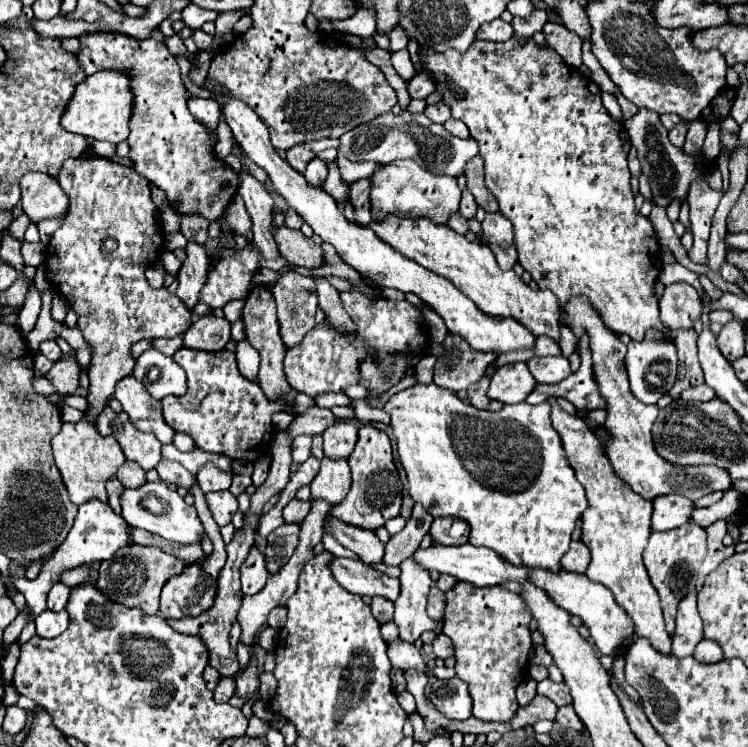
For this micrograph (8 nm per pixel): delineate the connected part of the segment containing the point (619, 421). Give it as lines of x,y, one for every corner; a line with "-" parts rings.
574,297
564,307
564,317
560,319
562,325
570,327
576,339
580,339
584,333
590,339
590,351
592,351
592,371
594,379
598,383
598,391
602,399
606,401
606,421
604,429
608,431
608,441
604,443
606,457
610,459
612,469
620,479
624,479
638,495
652,501
658,495
670,495
678,493
686,499
698,501
708,491
728,491
730,487
730,475
716,467
716,465
698,465
698,467
680,467
674,463
664,461
652,445
652,425
658,415
656,405
644,405
638,399
632,397
628,375
624,367
624,355
626,345
604,325
600,313
590,305
586,297

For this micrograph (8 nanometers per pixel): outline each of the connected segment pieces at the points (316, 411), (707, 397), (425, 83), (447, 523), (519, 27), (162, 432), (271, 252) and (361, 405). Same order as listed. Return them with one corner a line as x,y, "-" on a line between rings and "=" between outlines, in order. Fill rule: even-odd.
317,406
306,409
304,413
300,413
294,421
292,421
292,435
318,435
322,433
326,427
330,427
336,421
336,417
332,415
332,411
=
708,385
690,387
682,393
682,399
686,399
686,401
712,401
714,397
716,397
716,393
=
424,71
408,81
408,91
410,91
412,99
426,99
434,89
436,87
434,87
432,79
428,79
428,75
424,75
=
436,517
434,523
432,523
432,527
430,527
432,539
436,543
440,543
440,545
464,545
464,543
468,543
468,531
462,537
458,537
458,539
450,537
448,531
450,531
452,523
454,523
452,517
=
534,9
530,17
522,19
522,17
514,17
512,19
512,29
514,29
514,37
516,39
530,39
536,31
540,31
544,27
544,23
548,21
548,15
544,9
=
134,375
120,379
114,397
122,403
124,411
140,431
154,433
160,443
172,443
174,429
162,417
162,403
152,399
=
238,173
238,175
240,175
238,195
244,199
248,215
252,219
252,241
260,249
264,259
278,259
280,253
270,229
274,199
266,189
266,185
256,181
252,175
248,173
=
354,399
350,407
354,409
354,419
360,423
384,423
384,425
390,423
390,415
382,409
372,407
366,399

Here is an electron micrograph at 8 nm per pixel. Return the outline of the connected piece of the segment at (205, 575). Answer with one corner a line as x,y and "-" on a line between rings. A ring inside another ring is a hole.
214,523
214,553
204,561
204,563
194,563
186,565
184,573
172,577
164,589
162,589
162,603
160,603
160,615
162,617
172,617
172,619
182,619
182,617
198,617
206,609
212,607
214,595
216,595
216,585
218,585
218,573
224,567
226,561
226,549
220,537
220,527

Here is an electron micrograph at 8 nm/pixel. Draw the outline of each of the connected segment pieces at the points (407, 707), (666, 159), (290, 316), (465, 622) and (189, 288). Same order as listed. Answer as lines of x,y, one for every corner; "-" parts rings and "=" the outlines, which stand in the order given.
407,690
401,692
397,695
398,703
402,703
402,709
406,711
406,713
416,713
416,701
414,701
414,697
=
640,109
632,119
626,121
626,131
630,135
632,145
638,151
638,159
642,163
642,173
650,179
654,203
660,205
660,207
668,207
668,203
672,199
676,199
676,197
684,199
688,195
690,183
700,175
700,169
698,169
700,157
686,155
684,151
674,147
668,141
668,131
664,129
664,125
660,123
658,113
654,113
654,111
=
288,271
276,281
272,295
278,309
280,337
286,347
294,347
314,327
316,283
312,277
=
456,583
446,593
446,611
444,611
444,635
452,639
454,657
456,657
456,675
468,683
470,695
474,699
474,717
482,721
510,721
518,709
516,687
522,681
522,673
528,667
528,653
532,647
530,641
530,623
532,615
522,603
522,597
504,589
504,587
472,587
470,583
=
188,243
186,253
188,253
188,257
182,263
182,269
178,273
180,285
176,289
176,297
192,311
194,305
198,303
200,289
206,283
210,261
206,257
204,245
198,245
198,243

